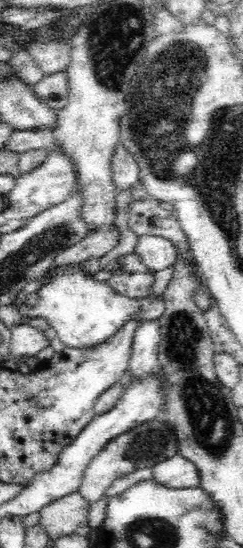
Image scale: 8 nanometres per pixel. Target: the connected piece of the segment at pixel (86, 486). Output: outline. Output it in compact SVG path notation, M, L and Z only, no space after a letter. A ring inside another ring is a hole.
M159 417L153 418L147 424L135 426L133 430L129 430L125 434L119 434L117 438L111 438L111 442L107 442L107 446L103 446L103 450L99 450L99 454L95 454L95 458L92 458L87 465L78 491L79 494L88 505L93 505L103 496L106 496L107 490L118 477L141 468L152 469L152 466L155 466L158 462L175 456L178 453L177 441L172 428L166 422L162 422Z

